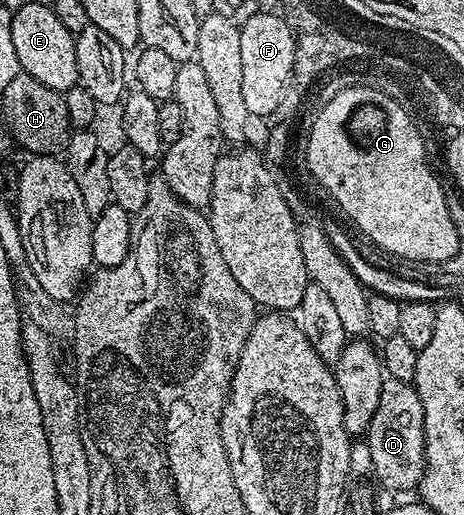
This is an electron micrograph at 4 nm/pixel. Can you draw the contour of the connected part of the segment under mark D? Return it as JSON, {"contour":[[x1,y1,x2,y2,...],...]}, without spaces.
{"contour":[[386,376,383,391,379,391,379,403,375,415,371,415,367,440,369,440,369,461,373,464,373,473,383,488,390,489,393,493,401,493,404,489,416,490,420,486,421,476,425,470,425,432,423,403,419,399,416,385,403,379]]}

